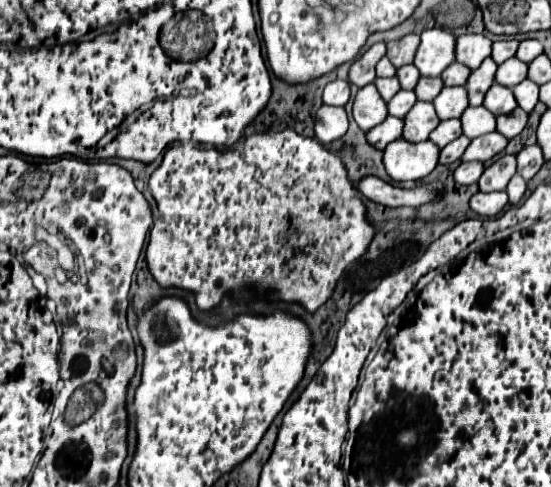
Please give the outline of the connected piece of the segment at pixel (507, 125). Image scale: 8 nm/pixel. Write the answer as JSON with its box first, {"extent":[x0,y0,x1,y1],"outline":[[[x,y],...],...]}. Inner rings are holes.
{"extent":[497,108,527,138],"outline":[[[515,108],[511,114],[503,114],[497,116],[497,132],[503,134],[505,138],[515,138],[527,124],[527,112],[523,112],[521,108]]]}

